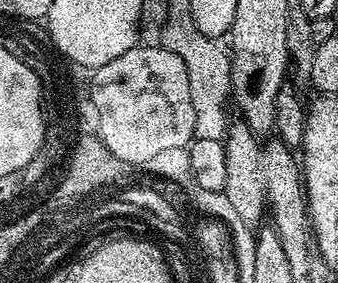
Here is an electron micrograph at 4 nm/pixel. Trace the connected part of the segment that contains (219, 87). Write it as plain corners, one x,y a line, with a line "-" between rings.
190,19
171,20
167,24
167,29
163,32
162,47
173,50
185,62
185,70
189,74
189,98
193,98
193,114
195,115
195,136
198,138
213,138
222,141
226,137
229,127
229,119
223,110
223,99
228,99
231,91
231,57
228,49
221,46
222,43
216,42
207,36
203,36
194,27

